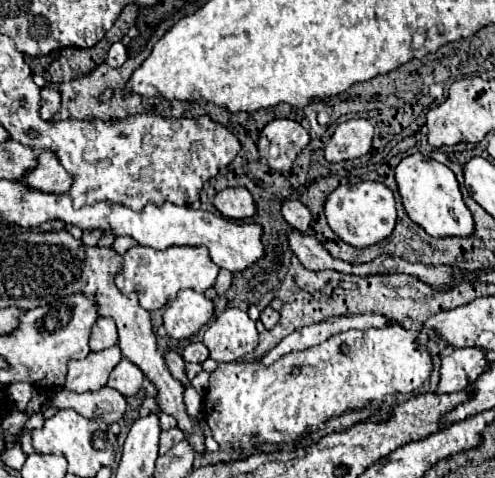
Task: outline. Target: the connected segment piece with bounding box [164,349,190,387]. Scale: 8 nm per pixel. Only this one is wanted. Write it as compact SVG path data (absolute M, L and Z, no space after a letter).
M166 351L166 355L164 355L164 359L166 359L166 365L168 365L168 369L170 369L170 373L176 377L176 379L180 379L180 381L184 381L184 385L188 387L190 385L190 381L186 379L186 373L184 373L184 359L176 353L176 351Z

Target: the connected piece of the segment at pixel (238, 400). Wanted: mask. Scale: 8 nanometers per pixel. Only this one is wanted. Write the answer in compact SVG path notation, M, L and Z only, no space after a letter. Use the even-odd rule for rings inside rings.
M400 325L366 331L350 329L304 351L288 353L268 367L262 363L220 363L216 371L210 373L210 387L202 413L212 437L222 447L248 449L256 443L298 443L306 431L318 431L334 417L348 411L376 411L386 395L420 389L430 379L432 369L432 355L430 351L422 351L416 331L406 331ZM342 345L348 348L348 353L340 353ZM292 367L300 367L300 373L290 375Z

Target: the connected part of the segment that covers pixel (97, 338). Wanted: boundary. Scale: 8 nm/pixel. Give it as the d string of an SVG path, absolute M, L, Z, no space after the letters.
M98 317L98 321L92 325L92 331L90 331L90 349L102 351L116 343L118 343L118 333L116 333L114 321L108 317Z

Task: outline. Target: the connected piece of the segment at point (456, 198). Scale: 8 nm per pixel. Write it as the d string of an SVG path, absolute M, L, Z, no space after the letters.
M414 153L404 157L396 169L396 185L402 199L402 205L408 217L426 229L432 237L468 237L474 233L472 213L462 201L462 193L456 181L456 175L450 167L428 159L422 153Z

